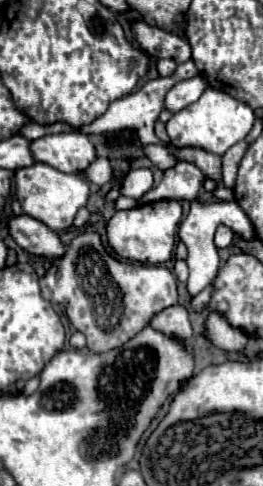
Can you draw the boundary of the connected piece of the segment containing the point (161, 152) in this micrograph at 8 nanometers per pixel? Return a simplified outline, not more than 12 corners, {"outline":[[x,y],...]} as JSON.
{"outline":[[144,146],[144,154],[150,160],[164,160],[156,164],[166,168],[172,162],[170,152],[164,146]]}

